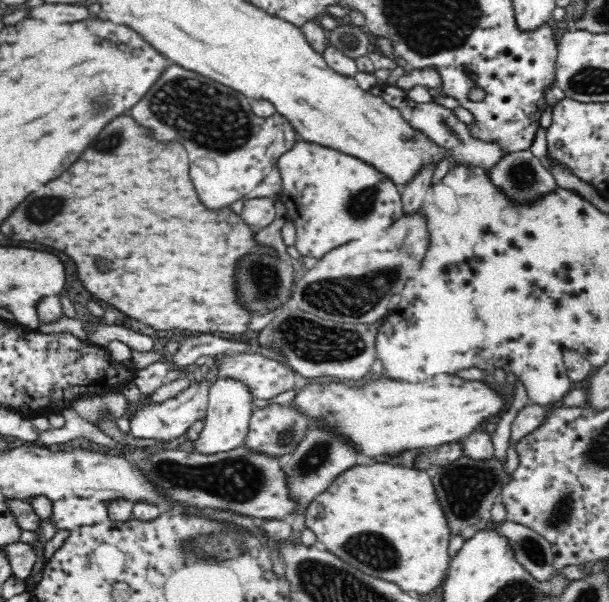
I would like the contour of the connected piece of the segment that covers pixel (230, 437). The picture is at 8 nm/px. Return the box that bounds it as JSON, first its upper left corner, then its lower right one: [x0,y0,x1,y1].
[192,378,253,455]

